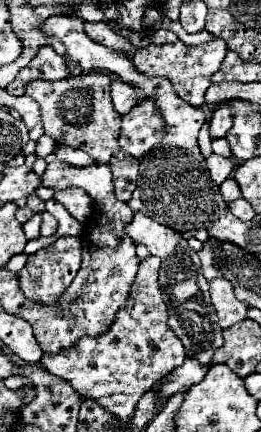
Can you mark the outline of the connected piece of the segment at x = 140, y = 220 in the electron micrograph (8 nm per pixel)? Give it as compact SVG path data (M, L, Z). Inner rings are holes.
M137 212L133 222L127 226L127 234L135 244L145 244L153 256L161 258L159 284L169 312L169 328L181 338L185 354L199 360L201 366L209 368L213 364L215 348L223 346L223 328L219 326L219 318L213 304L209 302L209 284L201 274L201 262L197 252L179 232L151 220L141 212Z

